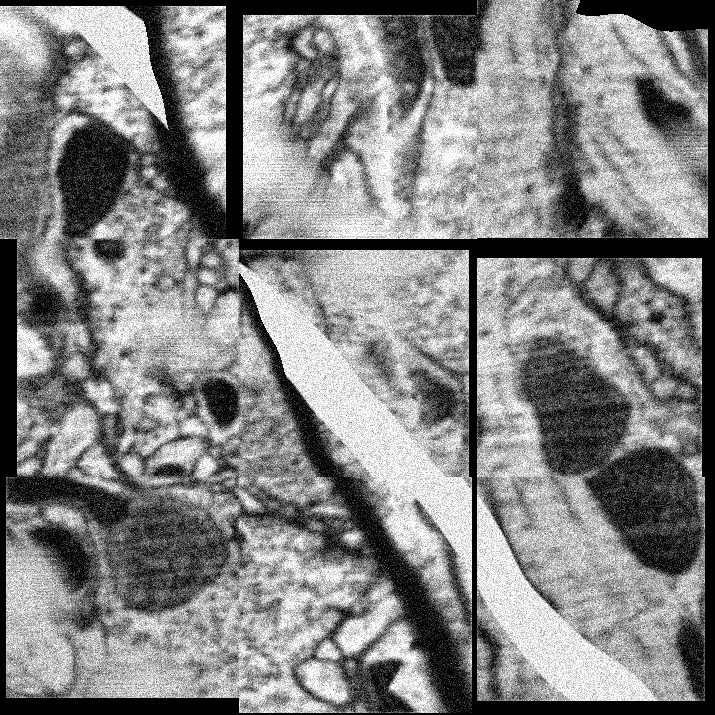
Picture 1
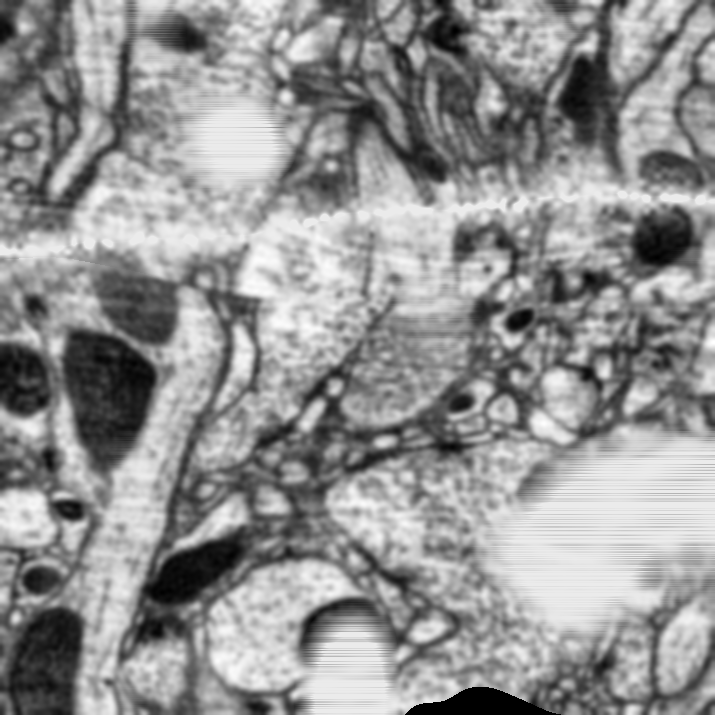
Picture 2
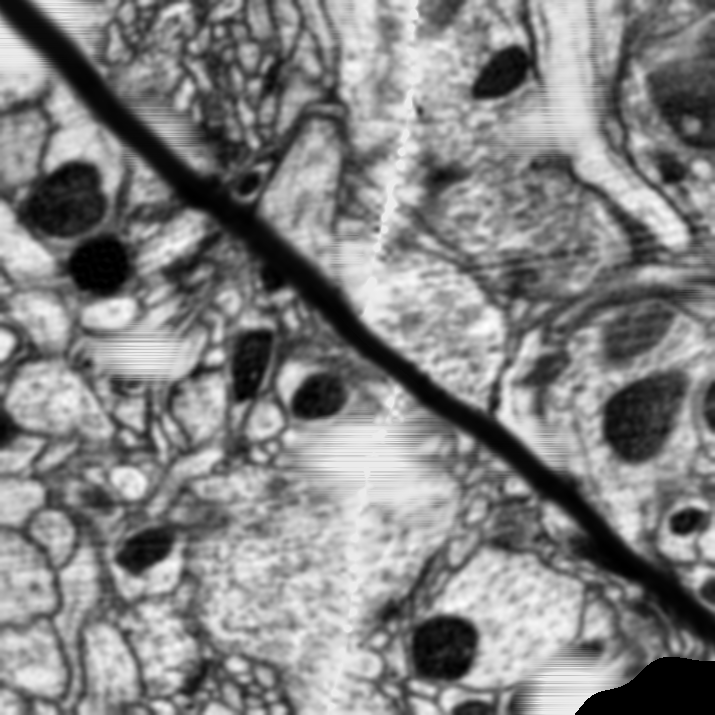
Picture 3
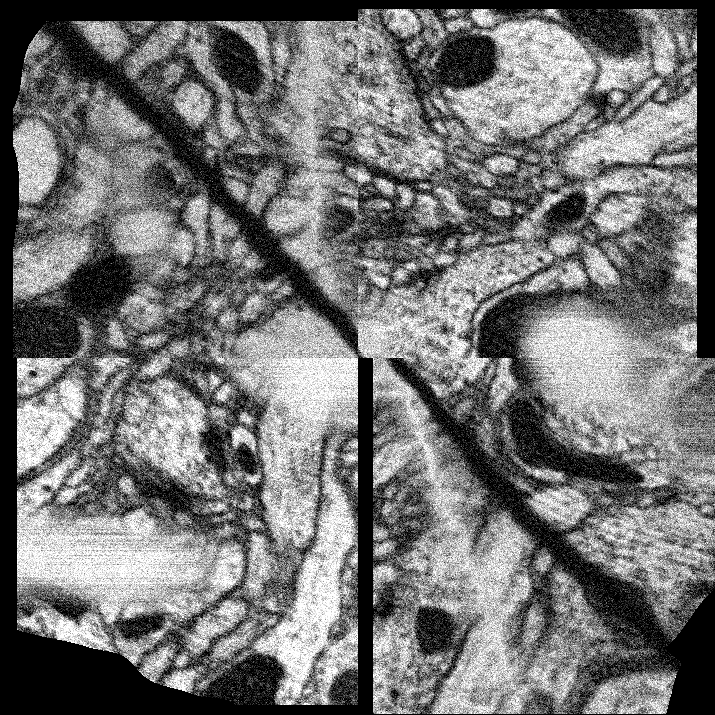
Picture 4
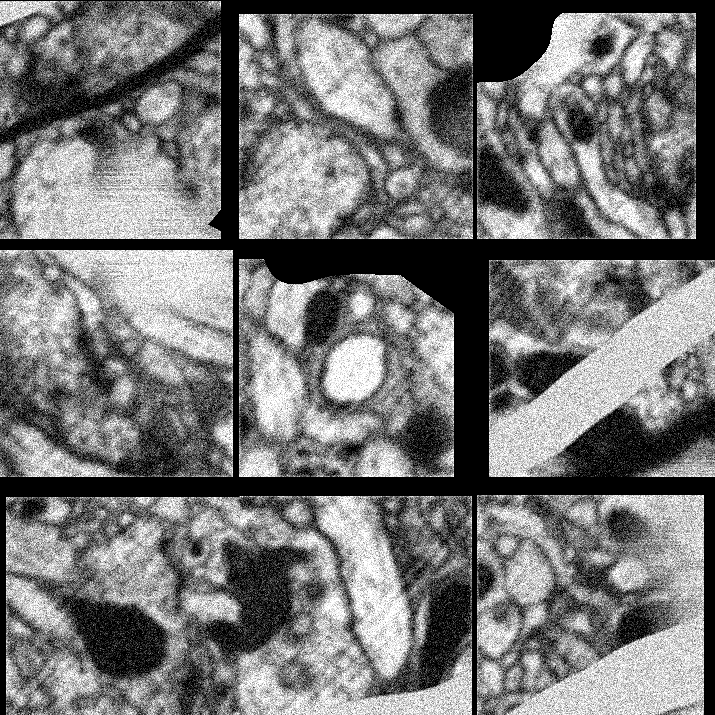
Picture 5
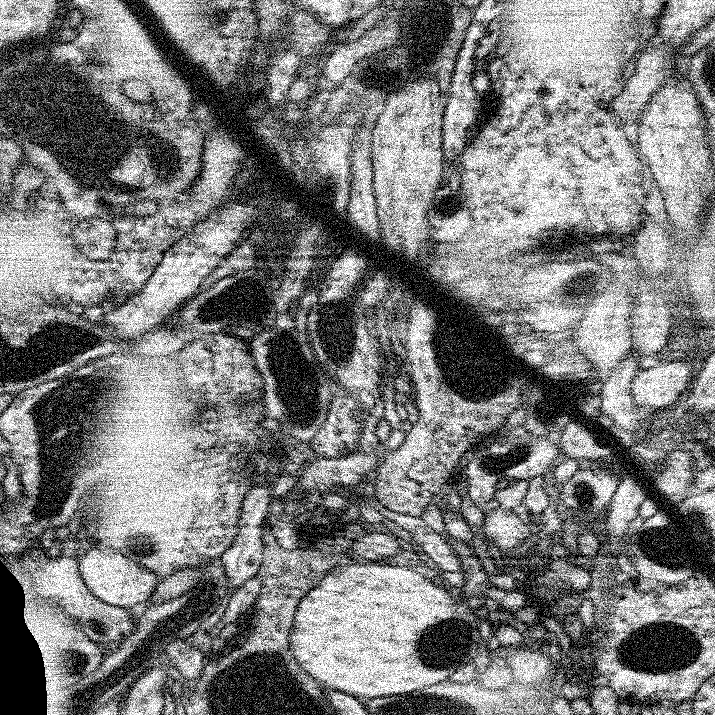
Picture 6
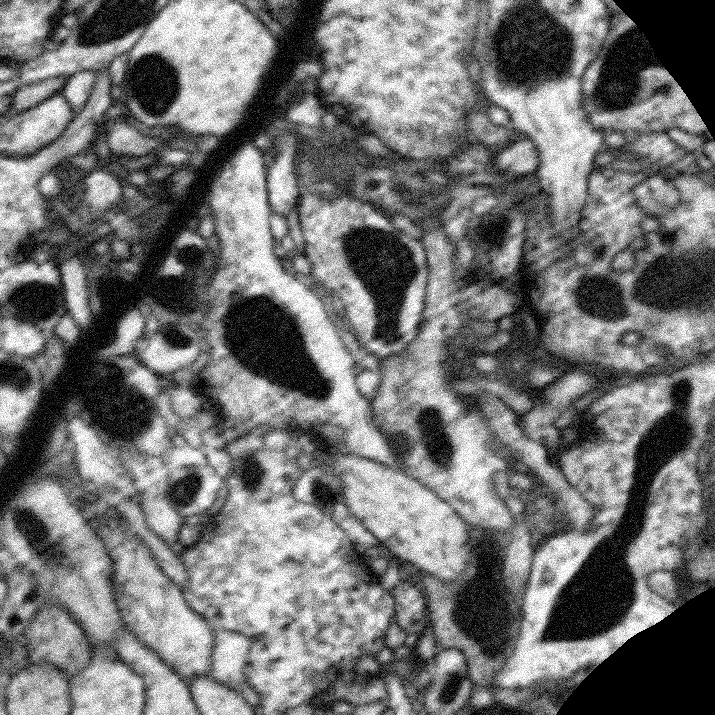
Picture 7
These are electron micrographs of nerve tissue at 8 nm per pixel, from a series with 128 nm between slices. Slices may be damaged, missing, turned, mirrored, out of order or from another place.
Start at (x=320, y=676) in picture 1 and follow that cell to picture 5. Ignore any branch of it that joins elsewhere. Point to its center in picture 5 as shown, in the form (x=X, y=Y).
(x=163, y=100)

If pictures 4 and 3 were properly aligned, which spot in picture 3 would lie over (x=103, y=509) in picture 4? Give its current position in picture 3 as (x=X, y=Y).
(x=145, y=75)

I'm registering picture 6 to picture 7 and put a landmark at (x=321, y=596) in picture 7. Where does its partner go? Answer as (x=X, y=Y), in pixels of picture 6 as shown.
(x=532, y=112)

